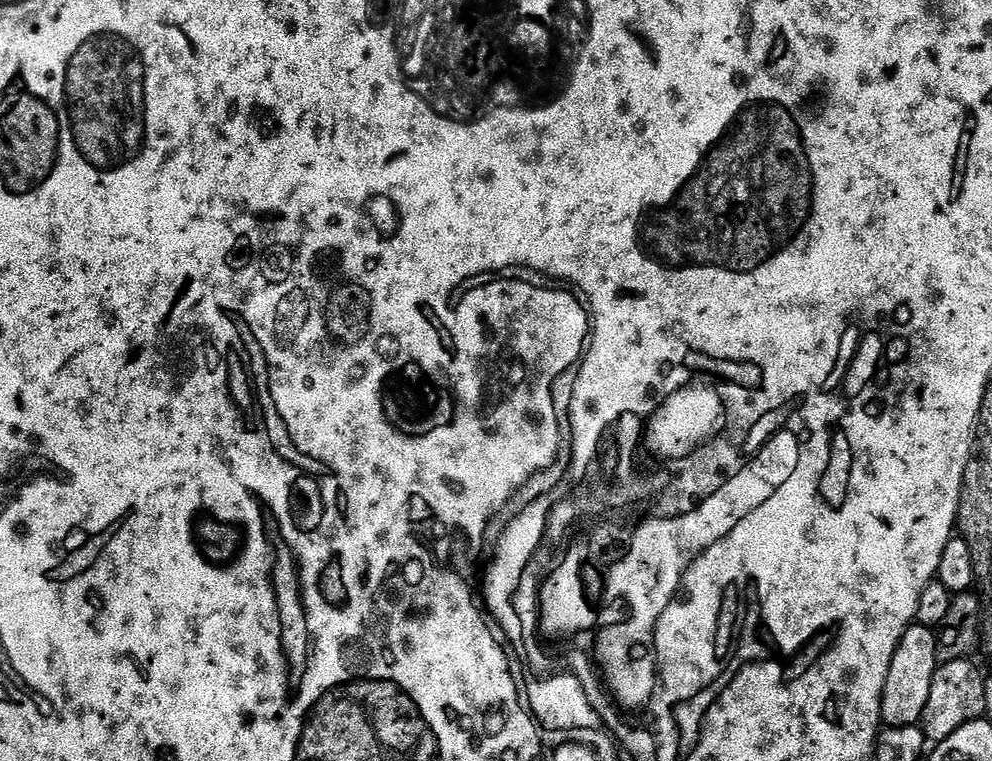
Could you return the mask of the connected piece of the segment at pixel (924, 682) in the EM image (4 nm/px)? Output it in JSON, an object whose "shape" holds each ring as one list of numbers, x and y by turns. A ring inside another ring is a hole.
{"shape":[[921,622,913,623,900,639,898,650,890,662,890,674,882,694,881,721,889,728,901,728,911,724,919,725,924,719,926,702,930,698,930,686,938,667,936,659,937,633,931,632]]}

